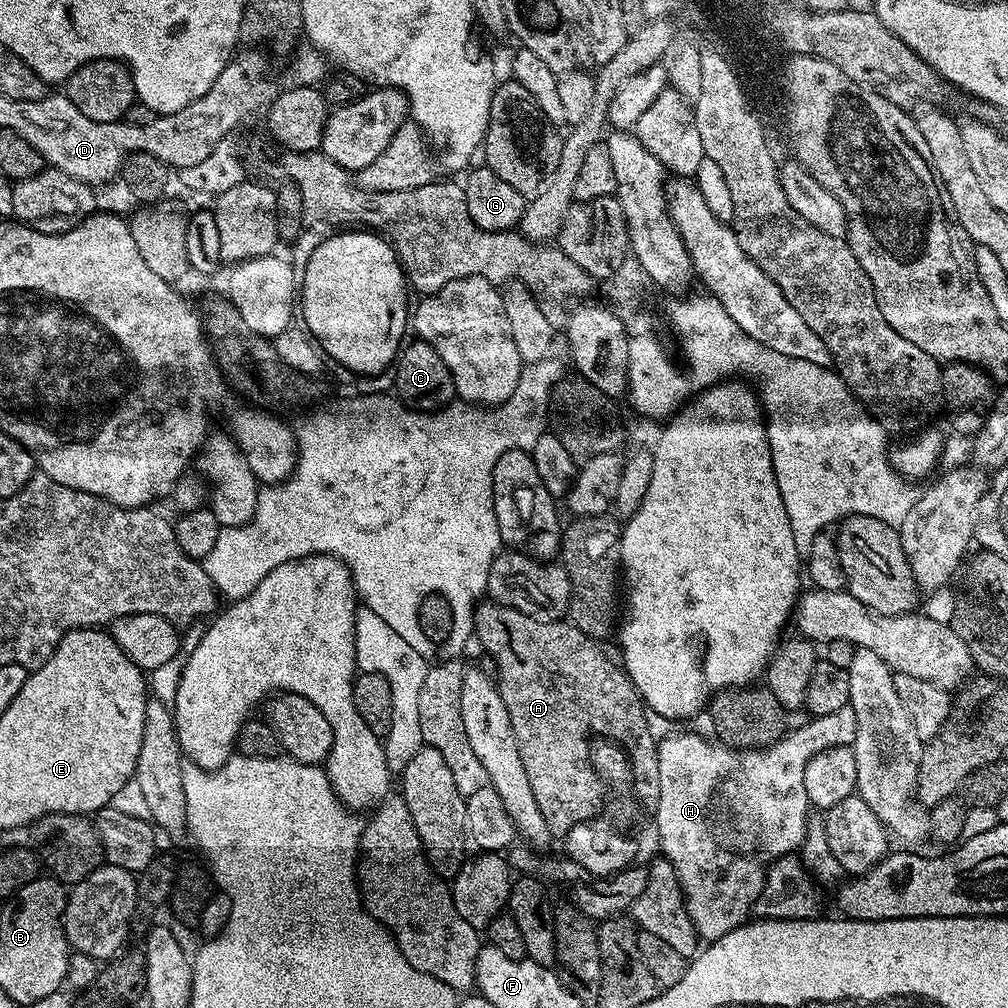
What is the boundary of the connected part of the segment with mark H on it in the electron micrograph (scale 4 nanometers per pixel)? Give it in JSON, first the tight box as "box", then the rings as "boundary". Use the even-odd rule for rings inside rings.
{"box":[654,706,856,941],"boundary":[[[849,706],[834,714],[808,718],[801,728],[785,731],[768,748],[729,748],[692,730],[677,731],[659,741],[654,823],[660,835],[660,852],[676,871],[676,880],[684,893],[684,908],[701,941],[722,938],[753,915],[752,907],[764,892],[768,867],[771,864],[773,867],[783,856],[795,853],[808,832],[810,805],[804,789],[806,764],[822,750],[850,746],[855,737],[856,719]]]}

